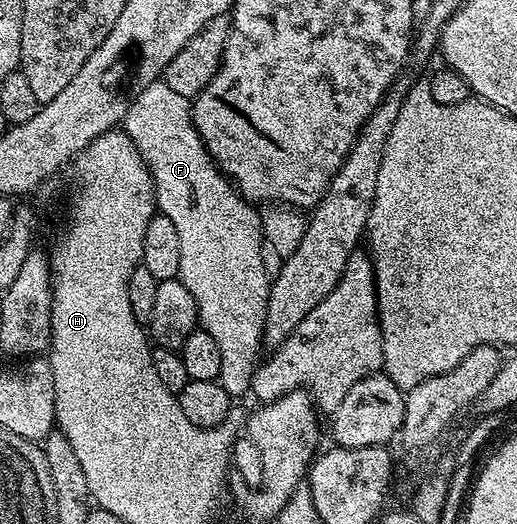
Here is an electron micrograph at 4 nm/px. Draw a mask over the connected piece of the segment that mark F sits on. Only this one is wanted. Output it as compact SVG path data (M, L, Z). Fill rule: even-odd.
M161 79L154 81L133 98L129 111L123 116L121 128L129 135L141 159L146 161L151 171L158 212L164 213L177 231L177 239L181 243L178 280L182 281L189 295L193 295L199 312L199 325L209 335L213 335L221 351L221 375L218 383L225 387L230 397L239 399L242 393L246 394L251 388L251 377L260 360L259 349L264 348L265 311L267 296L271 290L265 263L261 263L261 247L264 242L260 232L261 213L235 188L227 174L219 170L218 164L212 161L201 135L191 122L191 103L192 98L177 95L177 91L169 87L169 83Z

